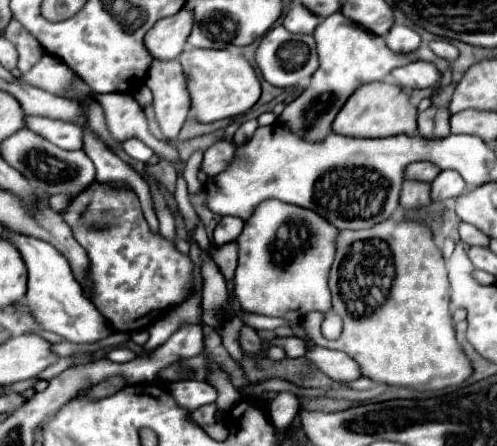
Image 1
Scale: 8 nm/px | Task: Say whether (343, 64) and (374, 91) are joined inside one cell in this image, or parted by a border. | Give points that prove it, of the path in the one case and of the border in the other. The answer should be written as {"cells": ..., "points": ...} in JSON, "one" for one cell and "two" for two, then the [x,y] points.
{"cells":"two","points":[[332,131],[331,124],[333,120],[341,111],[349,96],[359,86],[369,82],[386,81],[388,79]]}

